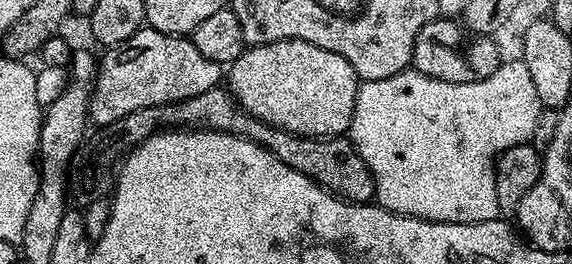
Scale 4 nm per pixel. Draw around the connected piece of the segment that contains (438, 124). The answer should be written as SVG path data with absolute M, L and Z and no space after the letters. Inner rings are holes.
M519 60L498 63L495 74L491 74L479 82L463 82L462 84L443 83L442 80L425 76L416 70L406 70L395 74L391 78L364 81L357 89L353 121L347 136L348 139L353 141L359 158L363 158L363 162L367 162L367 166L371 170L373 181L375 182L376 203L387 209L388 212L394 212L400 216L414 216L420 220L429 220L431 222L439 222L440 224L478 224L479 222L498 219L502 213L499 208L499 201L496 198L496 182L494 180L495 161L501 152L506 151L509 147L527 144L532 141L536 124L540 120L543 109L543 105L539 102L539 94L535 94L535 82L526 79L523 84L525 95L522 98L517 95L517 87L520 86L520 80L523 80L525 71L524 60Z

